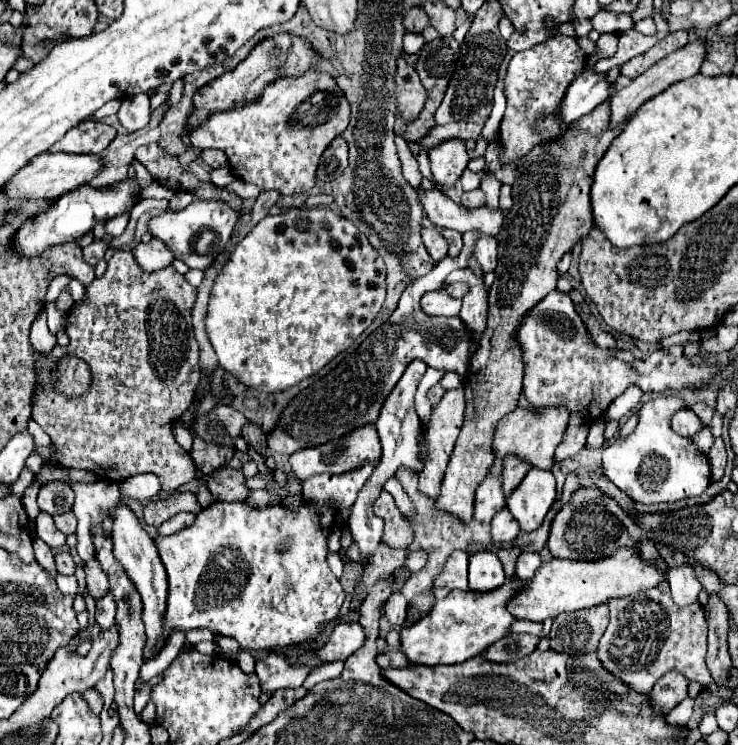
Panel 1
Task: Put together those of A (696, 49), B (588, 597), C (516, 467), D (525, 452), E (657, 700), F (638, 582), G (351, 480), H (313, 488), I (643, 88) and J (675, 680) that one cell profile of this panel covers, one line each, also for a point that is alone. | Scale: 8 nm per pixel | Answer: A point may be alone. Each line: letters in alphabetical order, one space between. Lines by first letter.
A I
B F
C
D
E J
G H

